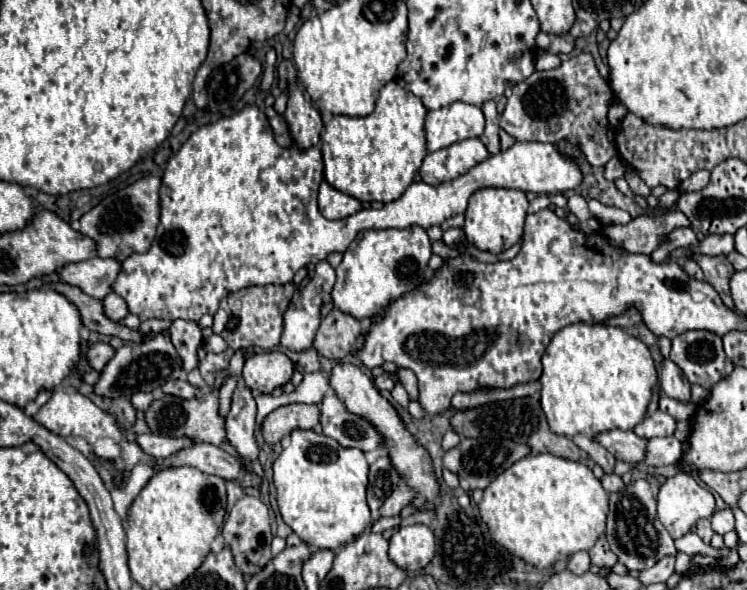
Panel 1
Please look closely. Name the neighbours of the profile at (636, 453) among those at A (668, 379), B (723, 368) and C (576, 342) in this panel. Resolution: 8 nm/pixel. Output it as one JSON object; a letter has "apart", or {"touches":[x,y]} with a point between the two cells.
{"A":"apart","B":"apart","C":{"touches":[612,429]}}

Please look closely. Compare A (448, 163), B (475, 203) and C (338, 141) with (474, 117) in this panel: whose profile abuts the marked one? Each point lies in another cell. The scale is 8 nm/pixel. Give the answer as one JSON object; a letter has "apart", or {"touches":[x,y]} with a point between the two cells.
{"A":{"touches":[452,143]},"B":"apart","C":{"touches":[426,143]}}

